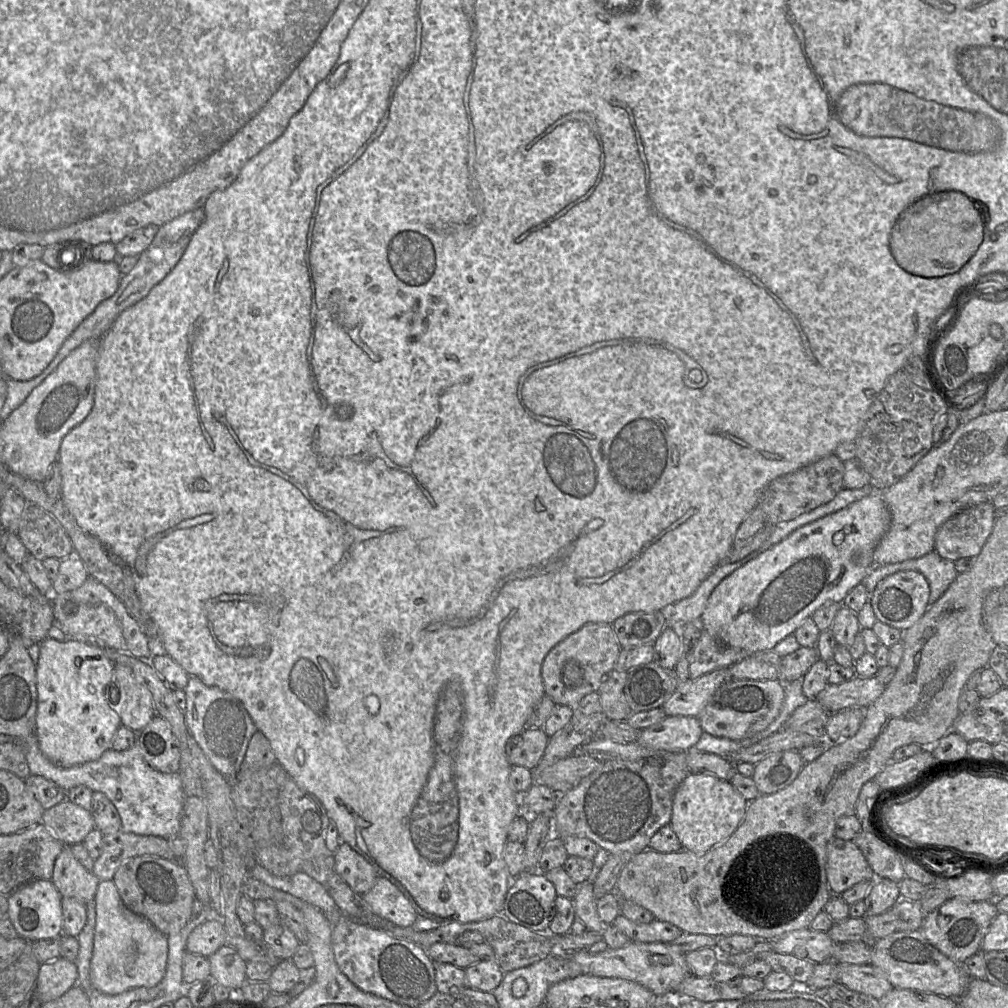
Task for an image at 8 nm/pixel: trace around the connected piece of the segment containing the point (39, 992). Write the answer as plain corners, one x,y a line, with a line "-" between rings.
63,957
41,964
35,993
43,1004
53,1001
78,984
78,970
74,962

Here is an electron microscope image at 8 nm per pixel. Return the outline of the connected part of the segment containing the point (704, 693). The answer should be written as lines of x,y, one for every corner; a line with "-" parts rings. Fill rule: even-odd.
729,667
714,670
694,680
687,679
678,684
661,708
666,716
698,717
716,690
730,680

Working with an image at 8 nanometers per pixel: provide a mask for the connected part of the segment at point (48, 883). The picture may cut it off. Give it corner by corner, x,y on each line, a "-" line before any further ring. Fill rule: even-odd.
51,880
29,882
8,895
8,918
18,935
30,942
63,934
62,895

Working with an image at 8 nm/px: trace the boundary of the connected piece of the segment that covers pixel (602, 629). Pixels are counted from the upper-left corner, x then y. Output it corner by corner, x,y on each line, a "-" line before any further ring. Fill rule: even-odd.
585,624
555,645
544,658
541,674
545,694
556,705
575,707
584,696
599,690
604,679
614,670
620,651
621,647
616,639
612,624

